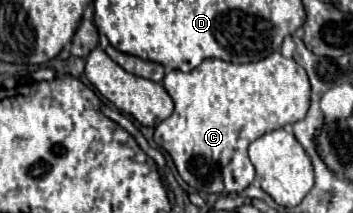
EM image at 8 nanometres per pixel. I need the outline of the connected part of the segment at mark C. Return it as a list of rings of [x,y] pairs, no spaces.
[[[278,51],[246,65],[222,59],[204,59],[190,73],[168,71],[162,85],[172,97],[176,109],[168,119],[156,125],[154,141],[170,153],[180,177],[198,193],[242,193],[254,181],[254,165],[248,159],[248,145],[268,131],[304,119],[310,107],[310,81],[306,71],[296,61],[282,57]]]

